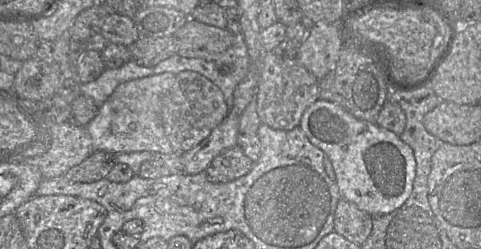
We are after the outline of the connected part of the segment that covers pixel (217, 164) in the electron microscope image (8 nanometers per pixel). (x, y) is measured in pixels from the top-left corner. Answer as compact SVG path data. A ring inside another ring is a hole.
M236 145L217 155L205 170L212 183L227 183L247 175L254 162Z

